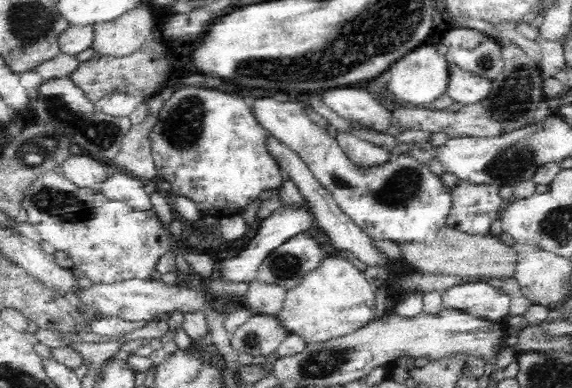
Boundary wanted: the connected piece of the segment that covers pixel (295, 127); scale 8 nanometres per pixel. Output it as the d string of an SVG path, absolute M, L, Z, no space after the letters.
M266 96L256 99L251 108L260 126L302 156L302 160L306 161L316 180L334 197L339 208L371 238L387 239L394 243L402 243L402 241L410 243L414 240L427 240L434 236L440 227L446 226L446 215L450 211L453 198L442 183L442 179L437 174L433 174L426 164L410 155L400 155L392 157L390 163L386 163L386 167L374 167L373 170L358 167L339 147L337 140L330 137L324 128L310 120L302 104L293 98L287 102L280 102L272 96Z

